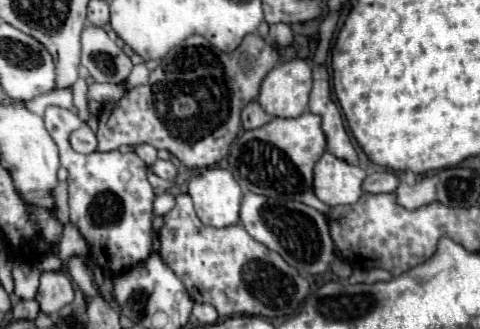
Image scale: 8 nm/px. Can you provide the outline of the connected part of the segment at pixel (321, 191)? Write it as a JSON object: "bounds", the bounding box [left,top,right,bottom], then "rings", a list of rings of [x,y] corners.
{"bounds":[314,153,366,205],"rings":[[[324,153],[320,163],[316,163],[314,183],[316,195],[326,205],[348,205],[360,199],[362,181],[366,179],[366,171],[360,165],[352,165],[344,159],[334,157],[332,153]]]}

